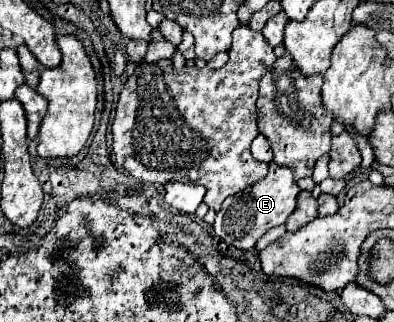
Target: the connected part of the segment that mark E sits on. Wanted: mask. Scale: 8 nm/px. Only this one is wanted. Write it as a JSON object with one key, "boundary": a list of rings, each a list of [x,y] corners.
{"boundary":[[[270,164],[268,176],[250,186],[248,190],[234,194],[230,198],[224,200],[222,210],[216,214],[216,222],[214,222],[214,234],[226,242],[228,246],[234,246],[238,250],[252,250],[256,240],[268,232],[272,226],[280,226],[286,222],[286,218],[290,216],[290,212],[296,206],[296,196],[298,196],[300,188],[294,182],[292,170],[286,166],[278,166],[278,164]]]}

